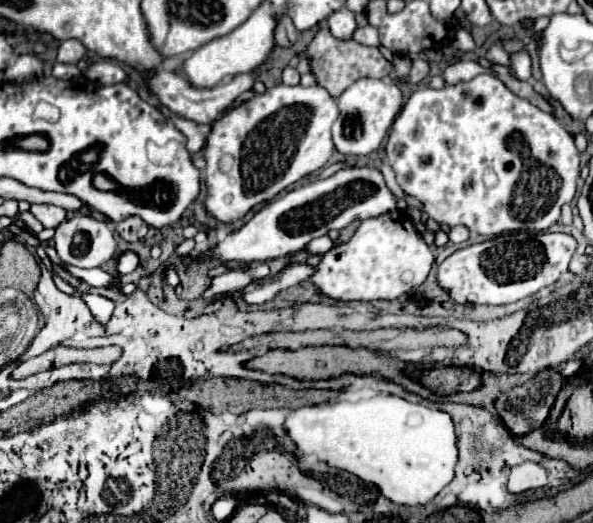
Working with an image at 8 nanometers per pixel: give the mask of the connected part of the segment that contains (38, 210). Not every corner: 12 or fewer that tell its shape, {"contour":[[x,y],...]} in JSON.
{"contour":[[31,205],[29,211],[53,229],[65,219],[65,209],[55,205]]}

